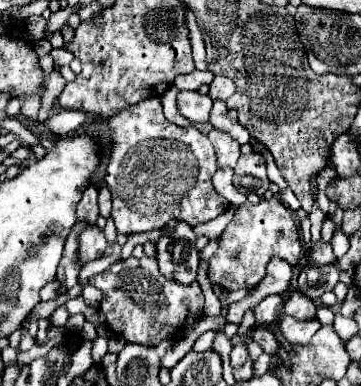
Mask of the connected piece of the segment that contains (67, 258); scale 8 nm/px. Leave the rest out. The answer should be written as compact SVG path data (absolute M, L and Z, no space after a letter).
M73 226L73 232L67 236L67 242L65 242L65 250L63 250L63 258L59 262L59 268L57 268L57 280L65 286L65 290L69 290L71 286L77 284L79 280L79 268L75 266L75 250L77 250L77 236L79 236L79 230L83 230L85 226Z

